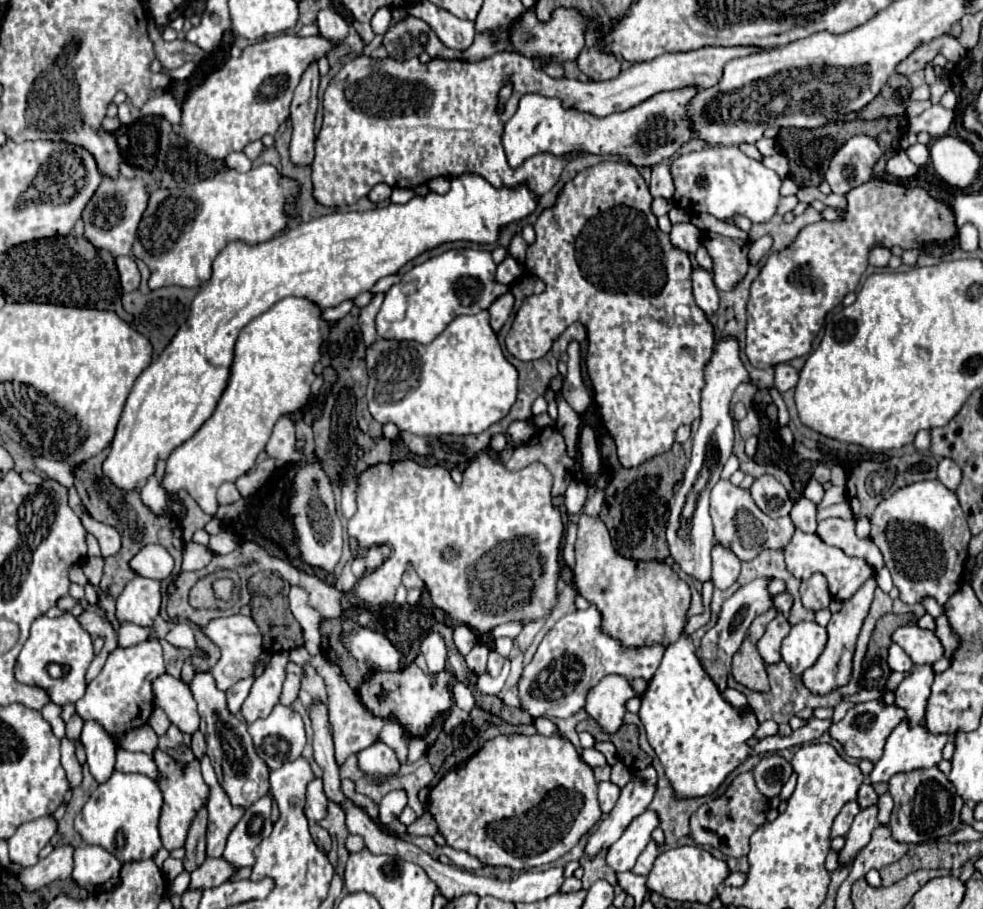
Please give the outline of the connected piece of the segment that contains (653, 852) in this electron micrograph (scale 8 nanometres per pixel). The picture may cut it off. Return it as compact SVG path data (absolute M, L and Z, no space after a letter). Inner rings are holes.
M649 842L649 846L639 854L639 858L637 858L637 864L635 864L635 868L631 870L633 874L647 874L649 870L651 870L651 866L653 866L653 862L655 862L655 858L659 856L659 848L657 848L657 842Z

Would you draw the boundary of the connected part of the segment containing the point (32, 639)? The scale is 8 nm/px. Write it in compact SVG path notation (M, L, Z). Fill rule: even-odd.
M65 612L63 616L57 616L57 618L39 616L31 624L31 636L25 642L25 646L17 658L15 678L23 684L35 684L35 686L45 688L55 704L65 706L69 702L77 702L85 694L85 672L87 672L93 656L95 656L95 652L93 652L91 636L73 614ZM51 662L57 662L63 668L63 674L55 680L47 672L47 666Z

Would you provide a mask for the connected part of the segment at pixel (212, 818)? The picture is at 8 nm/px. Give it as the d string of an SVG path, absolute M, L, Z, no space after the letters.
M207 754L201 758L201 772L211 788L209 800L207 800L207 810L209 810L209 826L207 826L207 856L221 856L225 850L225 840L229 832L235 828L235 824L243 818L245 808L233 806L221 790L221 784L215 778L215 770L211 766L211 760Z

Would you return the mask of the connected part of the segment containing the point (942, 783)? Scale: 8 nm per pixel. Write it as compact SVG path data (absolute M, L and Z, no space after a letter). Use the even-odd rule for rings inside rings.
M937 766L925 770L911 770L909 774L895 774L889 780L889 794L895 802L891 814L891 836L903 844L921 844L921 842L935 842L941 838L953 836L961 824L961 810L965 800L953 790L947 774L943 774Z

